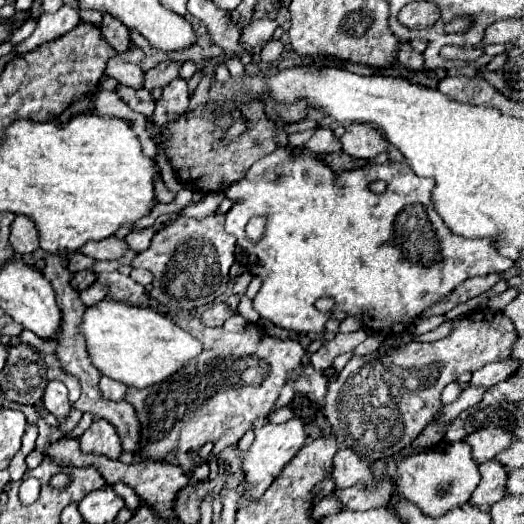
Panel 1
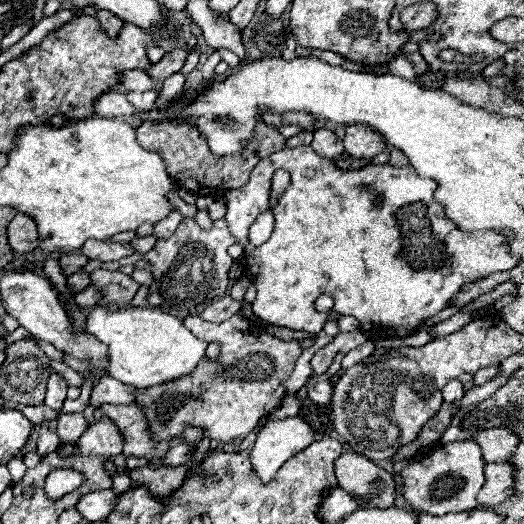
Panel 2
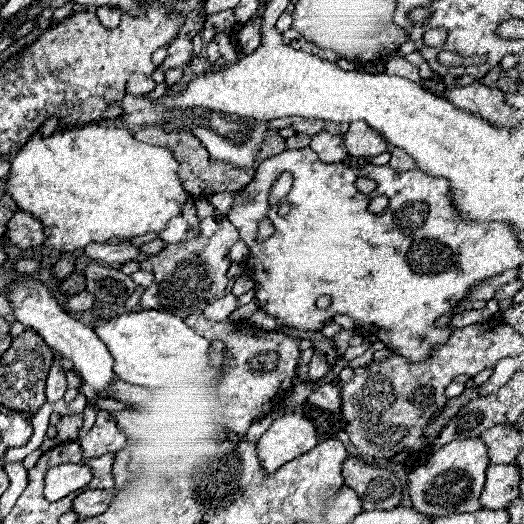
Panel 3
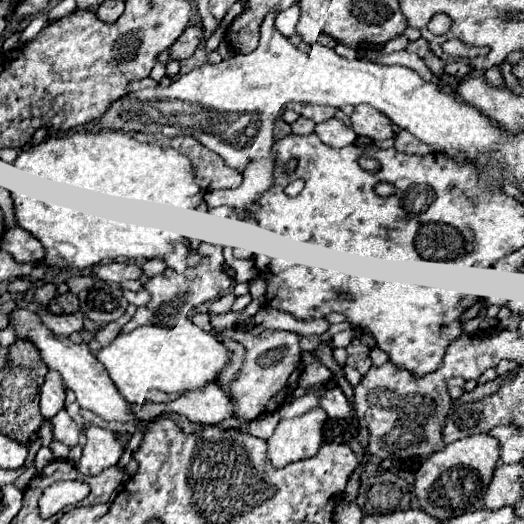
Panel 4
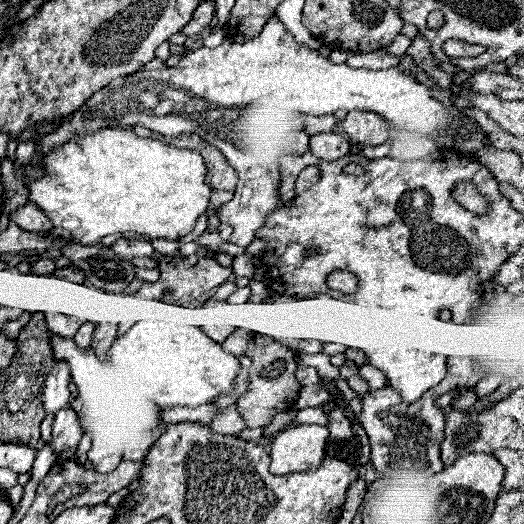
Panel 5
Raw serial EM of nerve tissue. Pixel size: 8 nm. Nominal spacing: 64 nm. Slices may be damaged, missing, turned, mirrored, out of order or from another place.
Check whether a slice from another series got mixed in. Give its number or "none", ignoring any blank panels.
none

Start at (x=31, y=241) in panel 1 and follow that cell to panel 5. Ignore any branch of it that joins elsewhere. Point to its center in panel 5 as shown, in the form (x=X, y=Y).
(x=30, y=218)

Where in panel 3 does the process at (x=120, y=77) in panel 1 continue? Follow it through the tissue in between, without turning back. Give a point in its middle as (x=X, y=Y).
(x=138, y=84)

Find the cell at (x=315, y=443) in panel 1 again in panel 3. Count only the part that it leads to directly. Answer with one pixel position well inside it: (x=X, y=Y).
(x=222, y=484)

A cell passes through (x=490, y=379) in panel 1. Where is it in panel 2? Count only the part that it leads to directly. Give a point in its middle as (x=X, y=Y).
(x=488, y=373)

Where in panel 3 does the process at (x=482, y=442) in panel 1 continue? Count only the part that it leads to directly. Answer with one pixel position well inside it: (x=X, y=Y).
(x=503, y=444)

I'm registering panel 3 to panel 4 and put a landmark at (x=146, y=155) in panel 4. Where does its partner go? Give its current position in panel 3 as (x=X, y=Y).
(x=147, y=158)

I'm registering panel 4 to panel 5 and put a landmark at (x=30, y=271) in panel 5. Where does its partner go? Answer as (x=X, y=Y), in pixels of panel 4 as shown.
(x=23, y=302)

